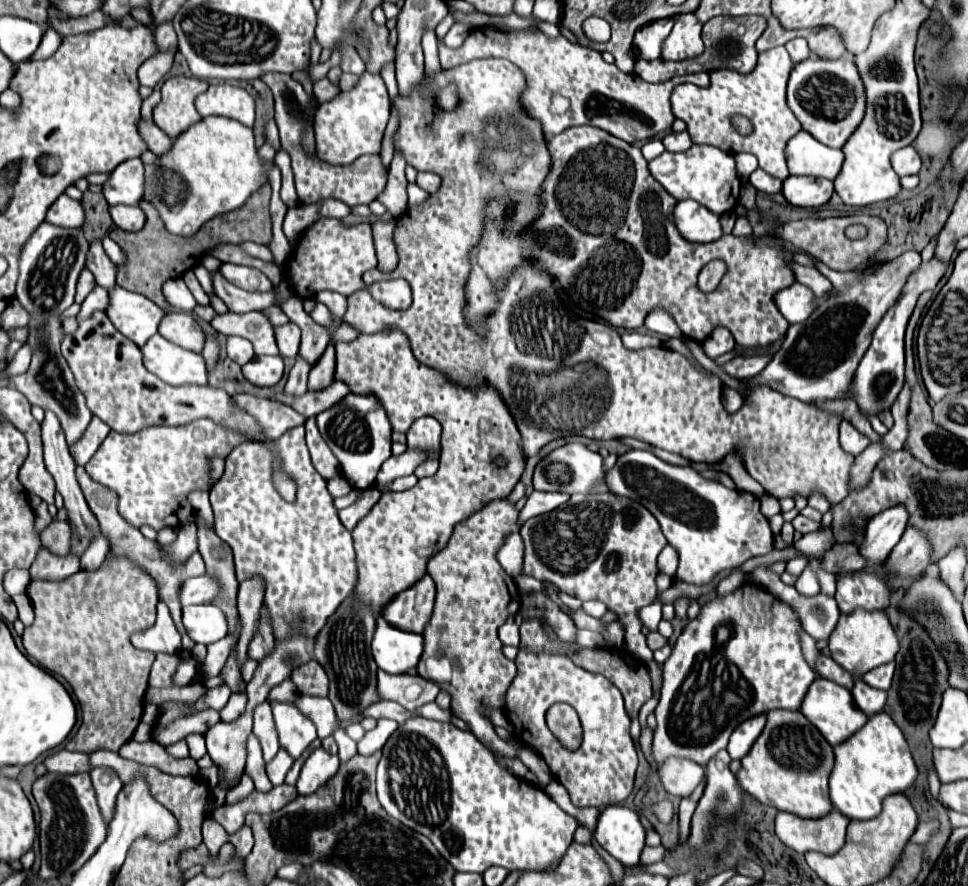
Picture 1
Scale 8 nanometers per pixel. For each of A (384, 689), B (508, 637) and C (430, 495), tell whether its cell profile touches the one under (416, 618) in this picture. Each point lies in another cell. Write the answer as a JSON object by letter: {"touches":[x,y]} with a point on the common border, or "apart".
{"A":"apart","B":"apart","C":{"touches":[401,592]}}

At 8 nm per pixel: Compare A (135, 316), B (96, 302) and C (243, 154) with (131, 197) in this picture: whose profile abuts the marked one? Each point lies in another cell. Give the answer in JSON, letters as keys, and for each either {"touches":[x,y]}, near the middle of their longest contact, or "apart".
{"A":"apart","B":"apart","C":{"touches":[144,184]}}

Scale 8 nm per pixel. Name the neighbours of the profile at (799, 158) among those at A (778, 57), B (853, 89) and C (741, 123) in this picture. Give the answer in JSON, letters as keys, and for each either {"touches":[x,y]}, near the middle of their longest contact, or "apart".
{"A":{"touches":[784,151]},"B":{"touches":[818,140]},"C":"apart"}

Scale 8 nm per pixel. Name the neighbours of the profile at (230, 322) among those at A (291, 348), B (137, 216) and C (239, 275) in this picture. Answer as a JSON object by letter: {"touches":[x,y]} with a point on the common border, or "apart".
{"A":{"touches":[276,341]},"B":"apart","C":"apart"}

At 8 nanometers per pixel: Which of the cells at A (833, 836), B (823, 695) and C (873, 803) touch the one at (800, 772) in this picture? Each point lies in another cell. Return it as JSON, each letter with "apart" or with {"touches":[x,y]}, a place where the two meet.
{"A":{"touches":[804,817]},"B":{"touches":[816,728]},"C":{"touches":[828,779]}}

